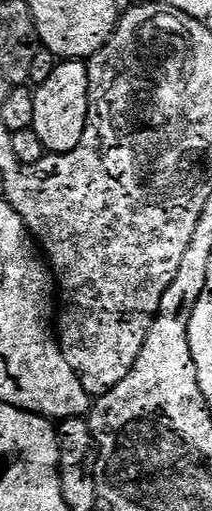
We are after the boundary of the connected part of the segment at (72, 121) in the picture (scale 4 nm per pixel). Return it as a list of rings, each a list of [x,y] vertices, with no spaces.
[[[83,60],[60,61],[56,65],[53,76],[49,76],[49,80],[45,80],[45,84],[41,84],[35,90],[35,103],[33,104],[31,128],[40,137],[47,154],[73,152],[73,148],[77,148],[77,144],[81,144],[81,136],[85,136],[88,104],[87,62]]]

